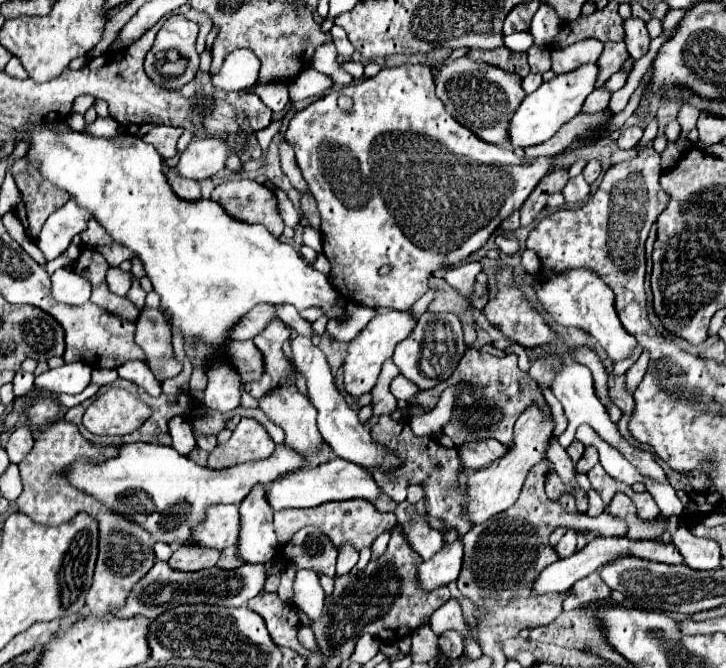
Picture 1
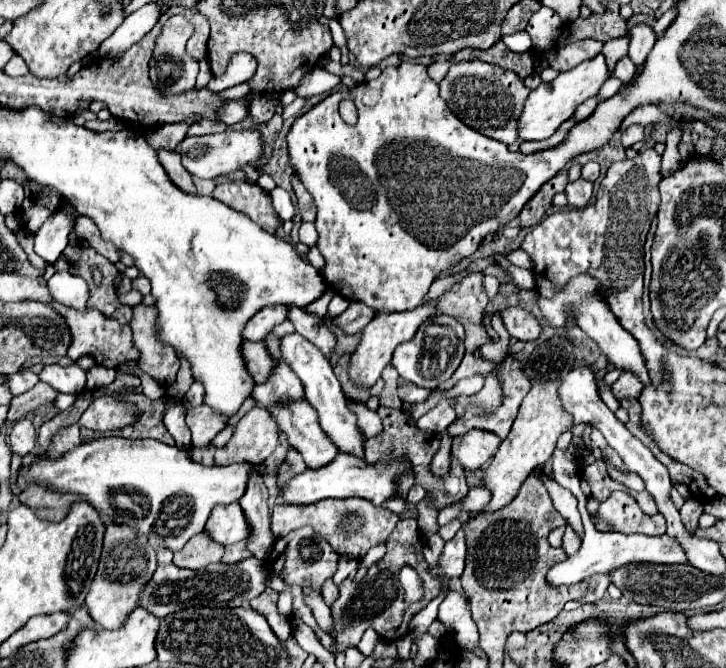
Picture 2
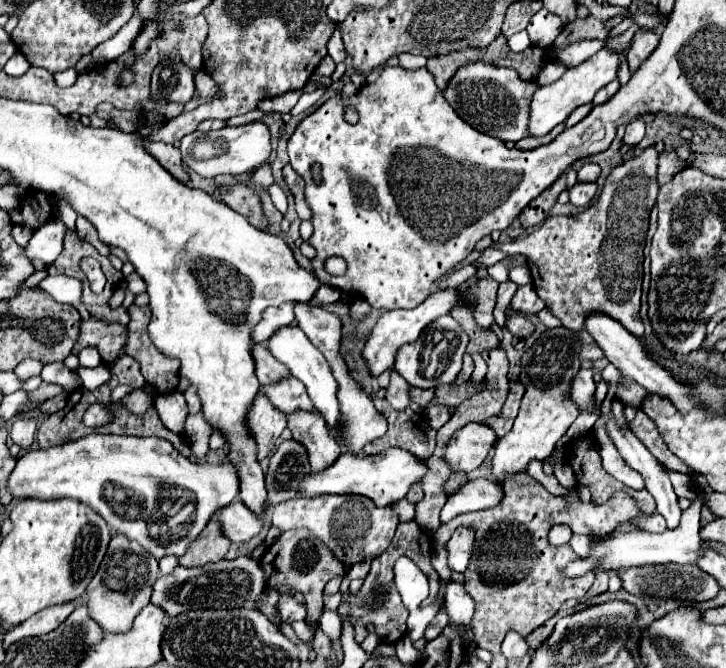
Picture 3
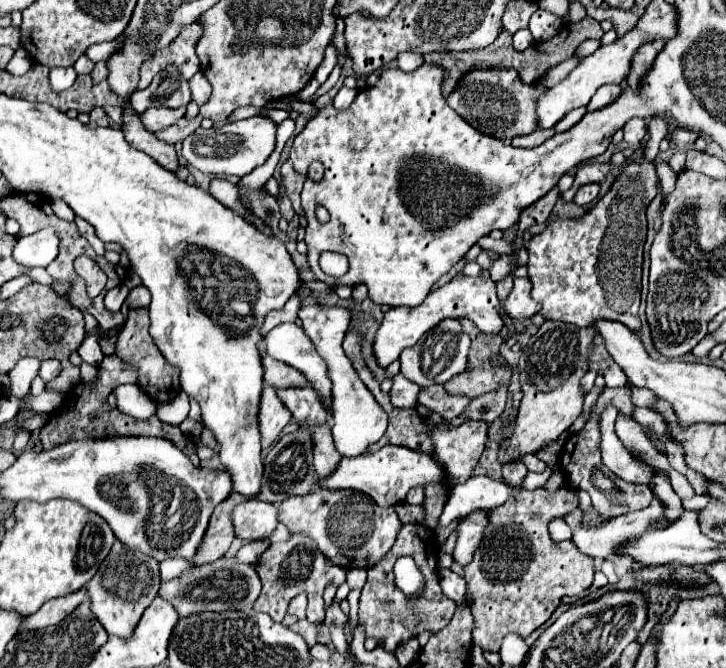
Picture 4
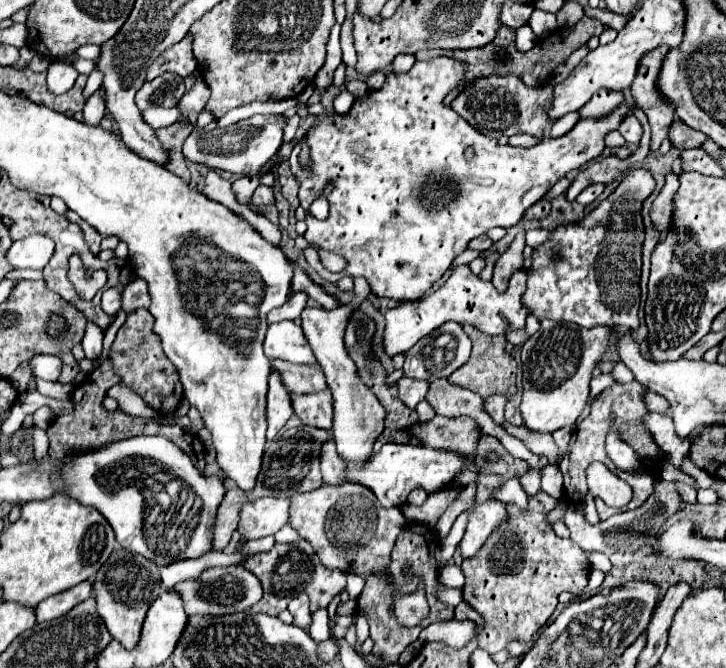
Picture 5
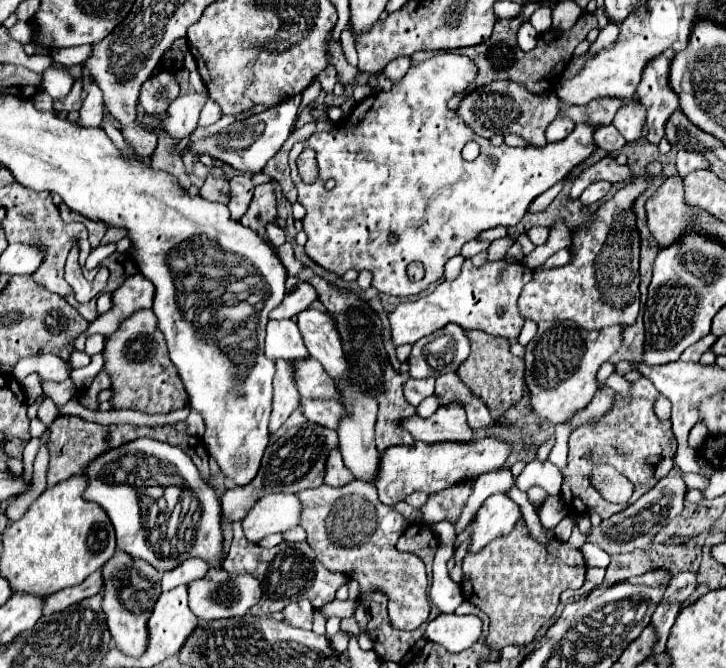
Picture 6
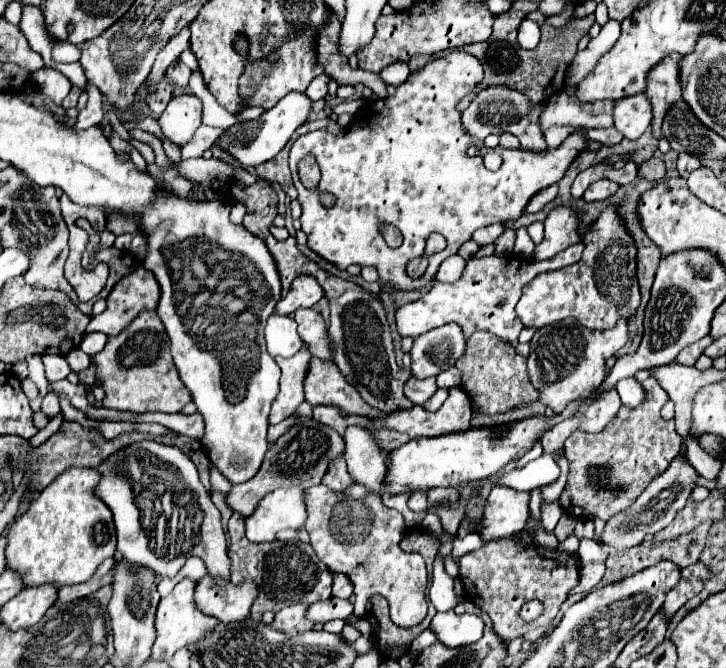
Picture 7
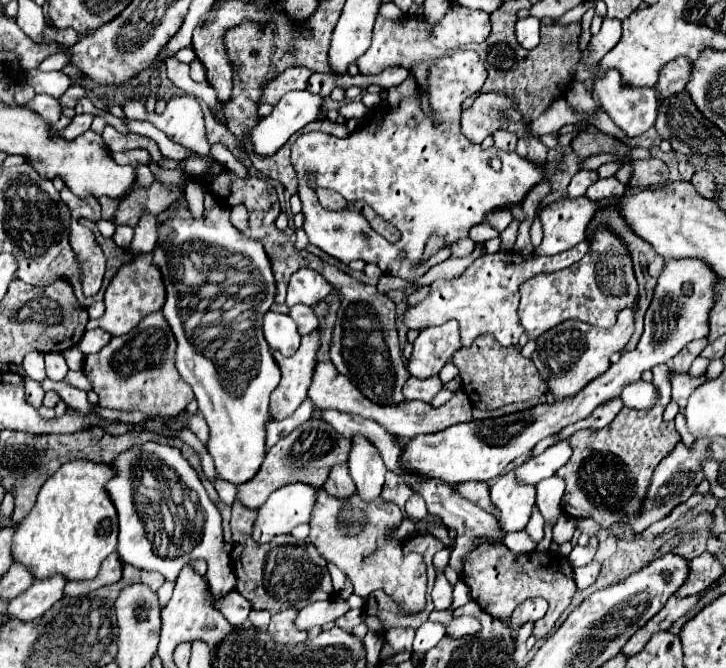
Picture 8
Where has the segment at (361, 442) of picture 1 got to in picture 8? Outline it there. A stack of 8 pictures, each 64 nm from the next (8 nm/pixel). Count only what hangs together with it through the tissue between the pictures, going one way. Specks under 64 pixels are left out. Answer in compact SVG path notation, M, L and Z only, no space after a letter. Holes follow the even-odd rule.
M266 312L262 320L262 330L270 348L280 350L284 356L292 356L292 352L296 352L300 346L300 334L288 314Z

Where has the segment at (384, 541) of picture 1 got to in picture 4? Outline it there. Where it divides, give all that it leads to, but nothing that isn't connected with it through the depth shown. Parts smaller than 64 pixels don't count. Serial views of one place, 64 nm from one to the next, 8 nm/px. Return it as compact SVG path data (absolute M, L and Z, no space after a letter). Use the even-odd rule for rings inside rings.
M353 568L347 571L346 582L352 589L361 590L367 580L367 569L366 568Z

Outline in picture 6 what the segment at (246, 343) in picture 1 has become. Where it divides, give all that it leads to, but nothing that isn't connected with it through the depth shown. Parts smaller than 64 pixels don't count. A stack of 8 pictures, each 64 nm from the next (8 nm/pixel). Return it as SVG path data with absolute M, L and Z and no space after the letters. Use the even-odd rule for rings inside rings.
M314 358L296 362L296 386L302 398L340 400L340 388L336 388L336 380L332 380L328 372L324 372L324 366Z

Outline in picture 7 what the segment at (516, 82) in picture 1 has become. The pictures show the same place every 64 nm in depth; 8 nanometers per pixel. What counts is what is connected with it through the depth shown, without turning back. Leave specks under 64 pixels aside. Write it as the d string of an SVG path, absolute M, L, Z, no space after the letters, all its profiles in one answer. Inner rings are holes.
M492 86L492 88L482 90L472 100L472 104L462 112L462 126L476 140L484 140L488 134L498 134L498 126L500 126L500 132L512 132L520 140L522 150L546 152L548 148L546 148L544 136L538 126L540 112L542 112L540 108L530 108L524 94L510 90L510 88L504 88L504 86Z

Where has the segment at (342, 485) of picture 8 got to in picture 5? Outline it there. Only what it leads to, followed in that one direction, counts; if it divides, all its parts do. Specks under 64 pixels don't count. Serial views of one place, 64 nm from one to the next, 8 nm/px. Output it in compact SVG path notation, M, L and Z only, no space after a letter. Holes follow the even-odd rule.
M330 440L324 444L322 454L320 454L320 468L322 468L322 478L324 484L342 484L344 482L344 468L346 462L338 456L334 442Z

